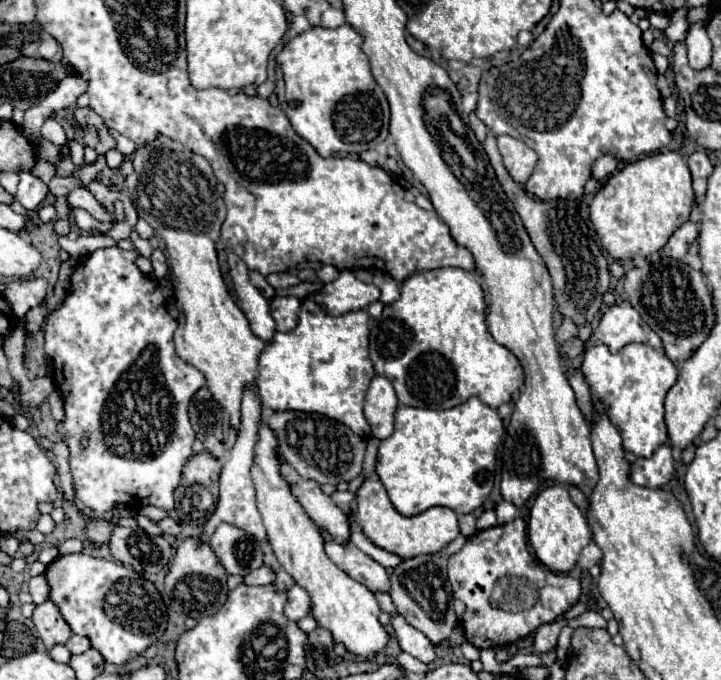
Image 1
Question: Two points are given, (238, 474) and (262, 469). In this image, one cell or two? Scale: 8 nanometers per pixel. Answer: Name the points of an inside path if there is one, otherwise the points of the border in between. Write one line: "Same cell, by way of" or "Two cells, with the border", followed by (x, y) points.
Two cells, with the border (264, 418), (259, 421), (254, 448), (254, 461), (252, 462), (250, 474), (256, 489), (256, 504), (263, 520), (270, 548), (272, 549)

